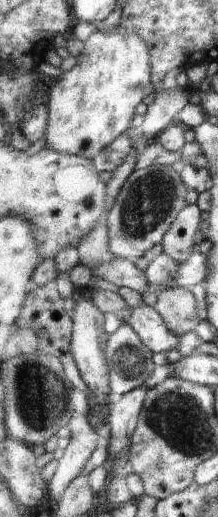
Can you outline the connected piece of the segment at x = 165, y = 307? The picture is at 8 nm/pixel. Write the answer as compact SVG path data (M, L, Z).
M177 286L157 293L157 297L155 307L177 336L197 329L201 319L199 309L197 309L197 297L193 291L183 286Z

